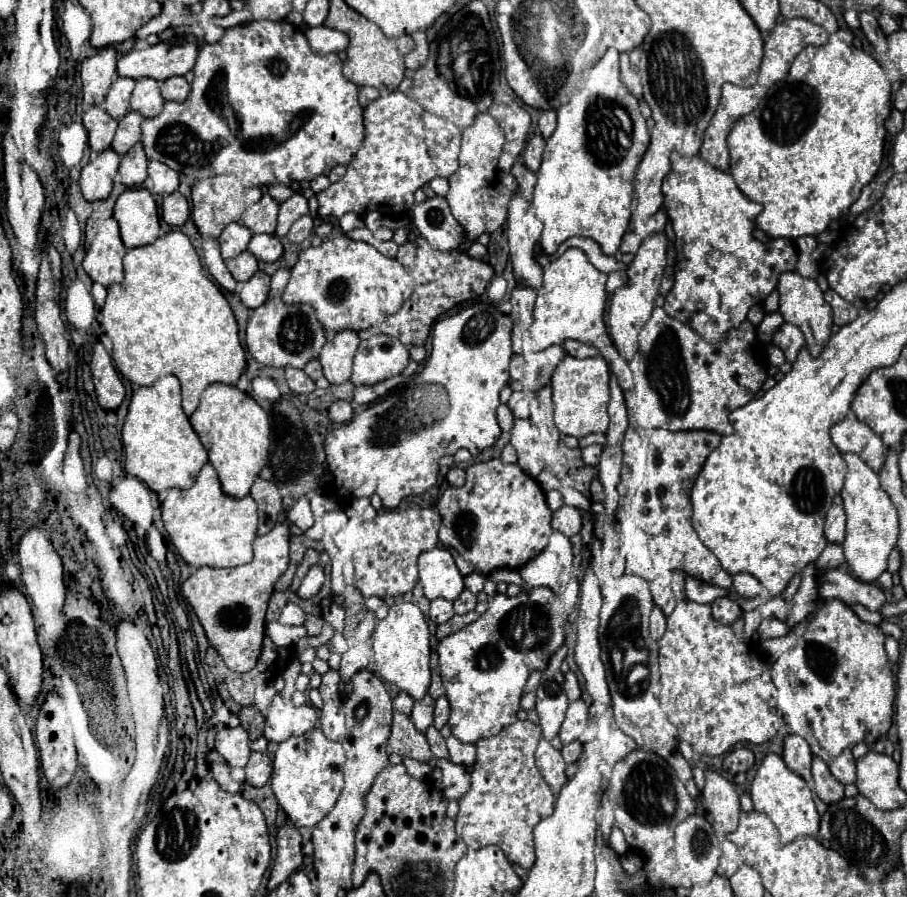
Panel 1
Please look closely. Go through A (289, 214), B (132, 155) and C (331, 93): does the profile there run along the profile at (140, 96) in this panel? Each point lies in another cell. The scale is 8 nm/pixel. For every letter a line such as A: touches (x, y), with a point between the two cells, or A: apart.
A: apart
B: apart
C: touches (158, 113)

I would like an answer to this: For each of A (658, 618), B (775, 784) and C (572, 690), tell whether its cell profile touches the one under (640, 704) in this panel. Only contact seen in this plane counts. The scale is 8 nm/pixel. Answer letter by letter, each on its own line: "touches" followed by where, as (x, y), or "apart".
A: touches (649, 625)
B: apart
C: apart

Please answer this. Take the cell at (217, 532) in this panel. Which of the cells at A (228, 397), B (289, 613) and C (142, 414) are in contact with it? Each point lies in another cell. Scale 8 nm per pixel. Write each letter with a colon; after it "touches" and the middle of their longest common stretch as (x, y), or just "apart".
A: touches (221, 486)
B: apart
C: touches (189, 486)

